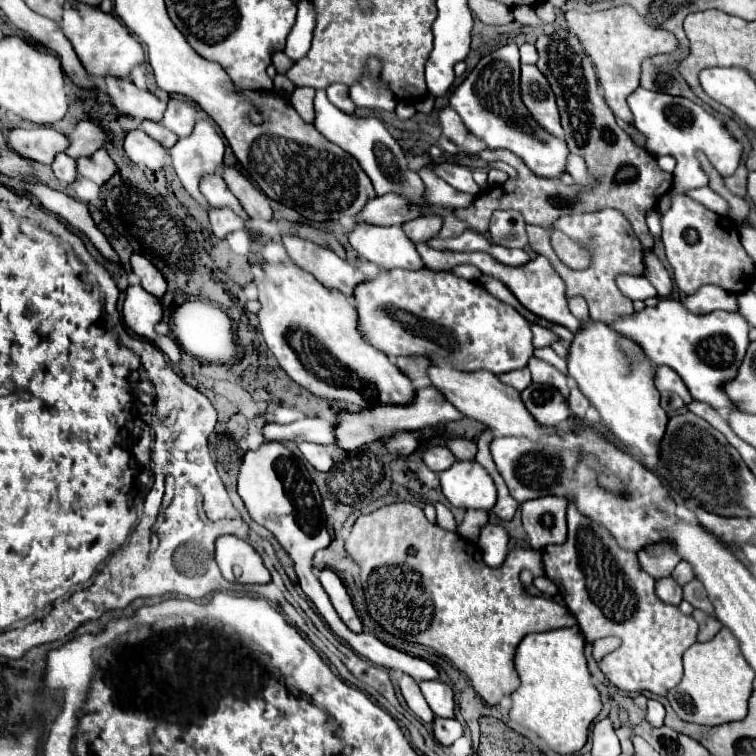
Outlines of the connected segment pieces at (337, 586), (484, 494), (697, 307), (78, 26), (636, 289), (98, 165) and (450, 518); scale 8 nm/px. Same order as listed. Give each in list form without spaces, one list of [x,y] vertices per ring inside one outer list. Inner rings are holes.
[[[322,569],[320,571],[320,583],[322,583],[324,591],[328,593],[338,617],[344,621],[344,625],[354,633],[360,633],[362,623],[360,623],[360,619],[352,607],[352,601],[348,597],[348,591],[346,591],[344,583],[340,581],[340,577],[332,569]]]
[[[458,461],[440,473],[442,493],[454,507],[490,511],[496,503],[496,487],[478,461]]]
[[[704,285],[700,287],[694,295],[688,295],[684,299],[680,299],[680,303],[696,315],[704,315],[704,313],[712,313],[716,309],[724,309],[724,311],[736,311],[736,295],[728,295],[724,293],[720,287],[714,285]]]
[[[70,3],[64,5],[64,19],[62,19],[62,31],[72,43],[80,63],[84,65],[86,73],[90,77],[118,77],[124,79],[130,75],[130,71],[144,63],[144,49],[142,45],[128,33],[122,21],[116,21],[114,15],[102,13],[98,7],[86,7],[76,5],[76,9],[70,7]]]
[[[618,275],[616,277],[618,289],[633,301],[645,301],[648,297],[656,297],[656,289],[650,285],[650,281],[642,275]]]
[[[98,149],[94,155],[90,157],[80,157],[76,159],[76,169],[78,175],[84,179],[94,181],[96,185],[102,185],[104,181],[108,181],[108,177],[116,171],[114,161],[110,159],[110,155],[104,149]]]
[[[436,503],[436,513],[438,513],[438,525],[442,529],[448,529],[448,531],[456,531],[456,521],[454,521],[454,515],[450,513],[448,507],[444,507],[442,503]]]

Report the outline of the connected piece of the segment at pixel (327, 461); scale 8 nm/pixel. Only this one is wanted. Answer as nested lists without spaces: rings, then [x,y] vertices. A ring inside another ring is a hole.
[[[300,443],[298,445],[300,453],[304,455],[304,459],[318,471],[330,471],[332,467],[332,455],[326,447],[316,445],[316,443]]]

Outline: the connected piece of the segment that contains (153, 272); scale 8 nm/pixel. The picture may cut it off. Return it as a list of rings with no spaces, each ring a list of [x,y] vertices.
[[[134,253],[132,255],[132,271],[138,275],[140,279],[140,285],[152,293],[154,297],[164,297],[168,285],[166,285],[166,279],[162,277],[162,273],[144,257],[144,255],[138,255]]]

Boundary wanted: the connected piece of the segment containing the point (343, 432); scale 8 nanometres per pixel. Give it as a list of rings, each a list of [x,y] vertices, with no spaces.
[[[426,387],[416,391],[416,401],[412,405],[398,405],[398,407],[376,407],[370,411],[360,411],[360,415],[352,415],[350,411],[342,411],[340,413],[342,421],[336,427],[336,435],[338,435],[338,447],[340,449],[358,449],[370,441],[376,441],[388,433],[396,433],[396,431],[412,431],[412,429],[424,429],[424,427],[434,427],[438,423],[448,423],[448,421],[456,421],[460,419],[460,411],[454,409],[436,389]]]

